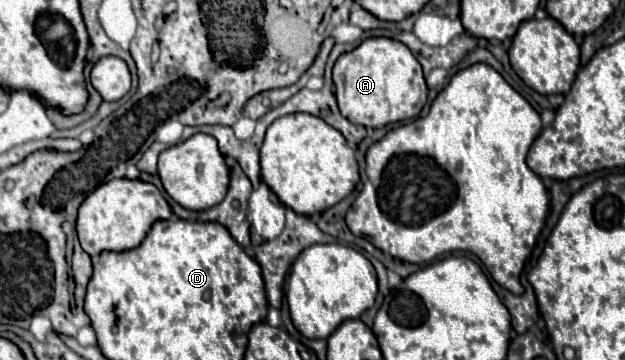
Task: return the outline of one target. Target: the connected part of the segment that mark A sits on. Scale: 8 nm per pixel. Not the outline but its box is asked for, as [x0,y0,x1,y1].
[334,38,428,128]

